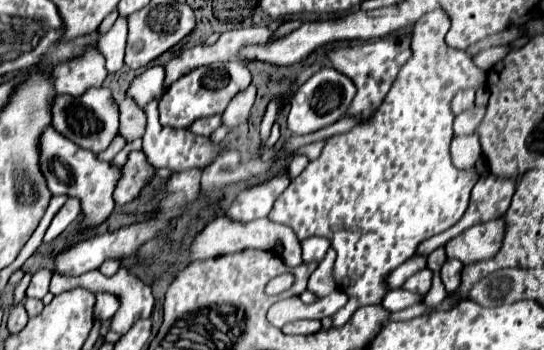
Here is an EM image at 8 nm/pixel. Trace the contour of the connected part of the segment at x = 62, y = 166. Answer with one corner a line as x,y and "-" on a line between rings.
51,126
43,132
39,148
41,148
41,170
47,178
51,194
55,194
55,196
65,194
65,196
77,198
81,202
83,218
79,222
79,234
101,226
115,210
113,192
121,178
121,166
111,166
109,162
101,162
93,152
85,152
83,148
77,148
77,144
73,144
69,138
61,136

